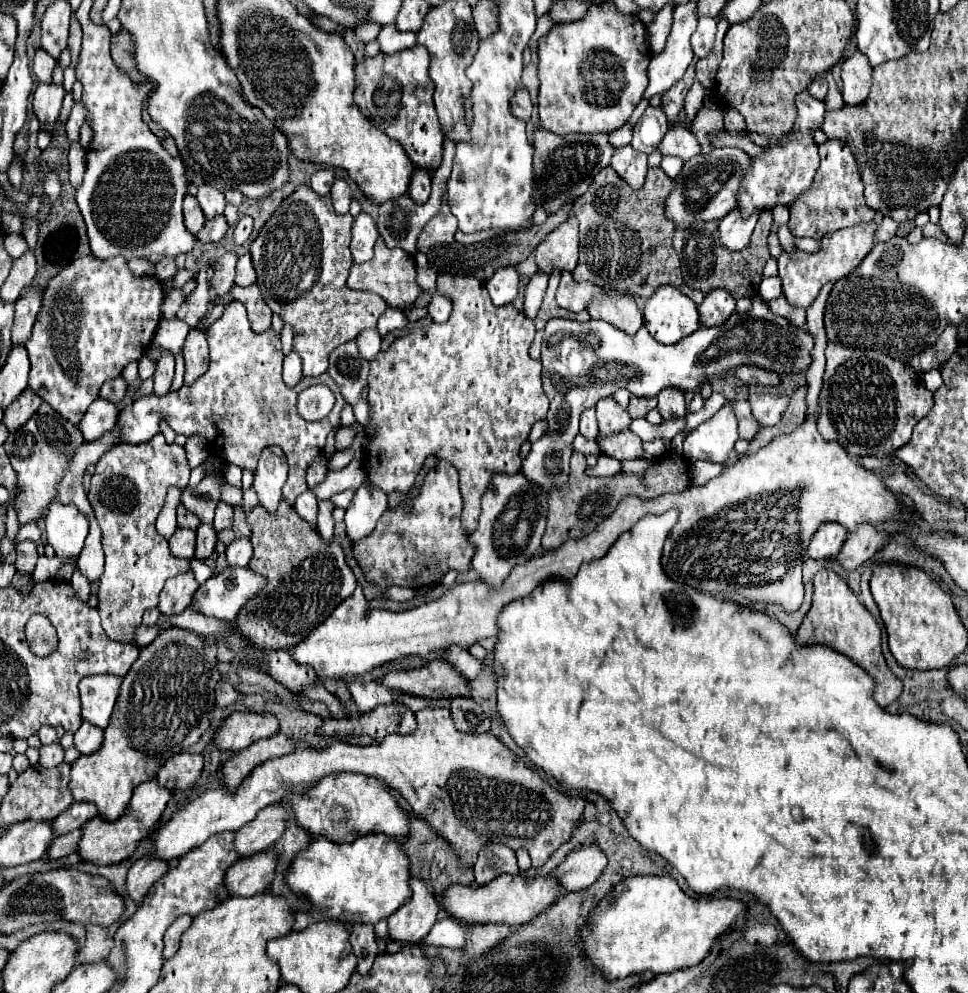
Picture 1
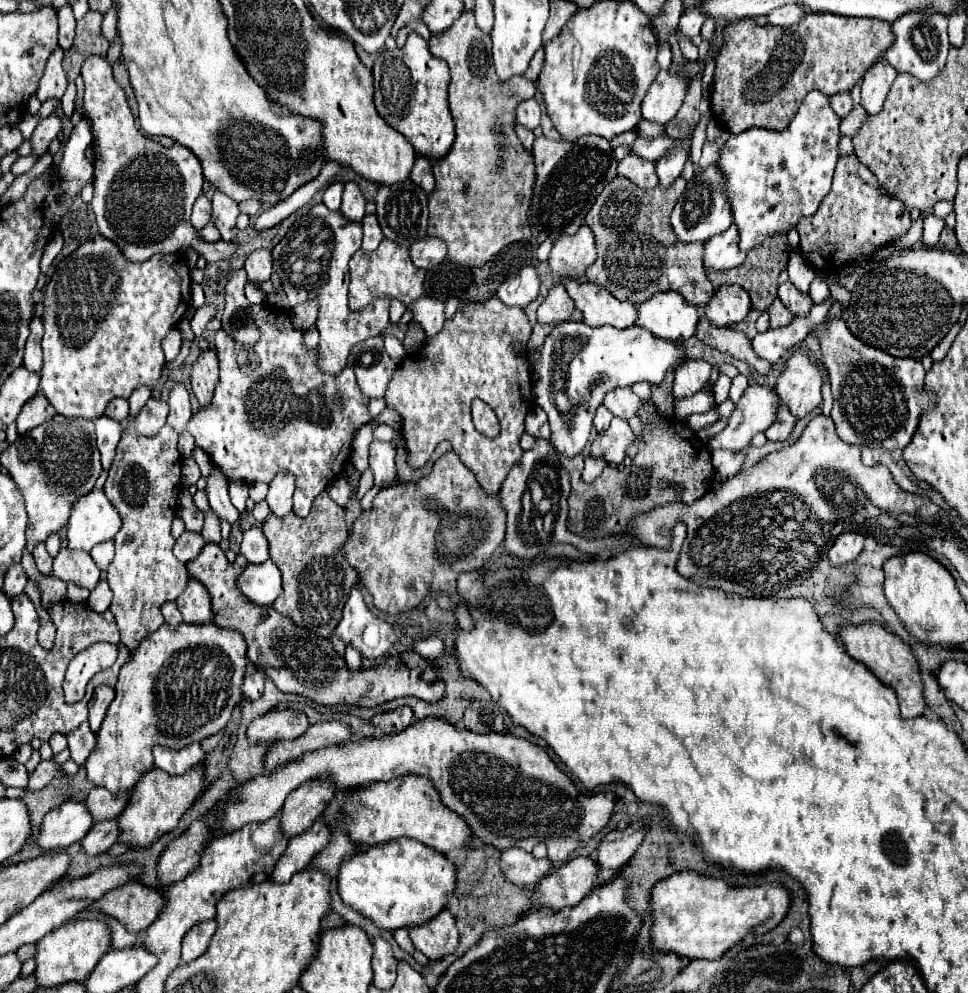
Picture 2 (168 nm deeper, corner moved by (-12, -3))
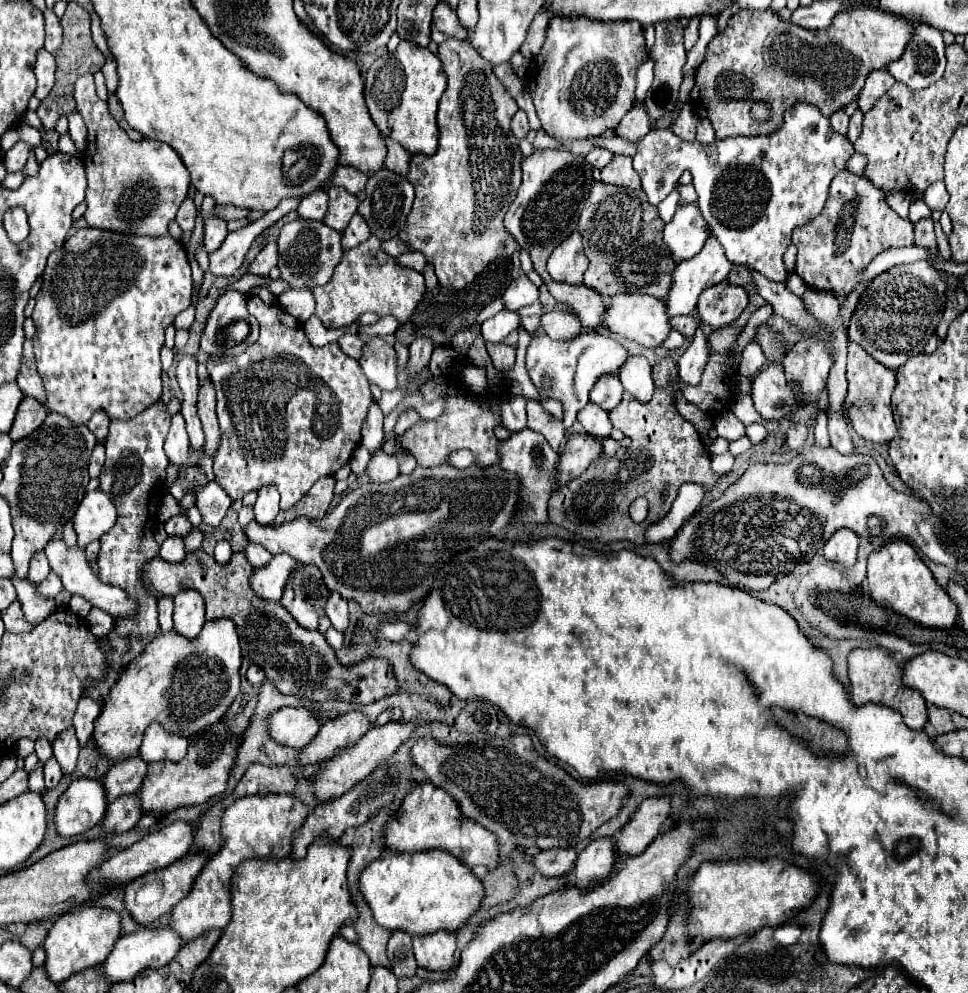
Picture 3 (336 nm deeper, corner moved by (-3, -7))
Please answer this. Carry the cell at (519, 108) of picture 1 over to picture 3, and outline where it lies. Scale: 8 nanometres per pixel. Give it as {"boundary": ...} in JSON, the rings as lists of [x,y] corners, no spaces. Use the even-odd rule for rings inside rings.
{"boundary":[[[517,110],[517,114],[511,120],[511,130],[517,138],[525,138],[529,132],[529,122],[527,122],[527,114],[523,110]]]}

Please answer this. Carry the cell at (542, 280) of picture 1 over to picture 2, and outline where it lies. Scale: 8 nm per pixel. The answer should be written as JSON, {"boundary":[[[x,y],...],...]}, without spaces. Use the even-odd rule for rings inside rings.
{"boundary":[[[556,284],[548,298],[542,302],[542,306],[538,308],[538,322],[540,324],[560,324],[564,320],[568,320],[574,312],[574,302],[570,296],[566,296],[566,290],[562,284]]]}

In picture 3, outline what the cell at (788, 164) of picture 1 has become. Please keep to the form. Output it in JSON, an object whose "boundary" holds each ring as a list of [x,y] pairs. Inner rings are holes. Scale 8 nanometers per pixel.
{"boundary":[[[797,102],[785,112],[785,122],[781,124],[781,128],[767,136],[737,136],[715,140],[713,144],[699,144],[685,142],[671,130],[651,130],[645,138],[641,138],[637,146],[633,168],[639,172],[643,192],[653,206],[669,196],[671,188],[677,186],[683,170],[691,170],[699,210],[709,230],[723,246],[725,258],[731,264],[739,262],[751,266],[755,272],[765,274],[765,278],[773,282],[785,282],[787,270],[783,266],[783,252],[791,244],[793,228],[807,224],[823,210],[833,176],[845,168],[845,162],[853,152],[853,144],[831,128],[829,118],[825,118],[821,110],[817,110],[815,106],[807,106],[807,102]]]}

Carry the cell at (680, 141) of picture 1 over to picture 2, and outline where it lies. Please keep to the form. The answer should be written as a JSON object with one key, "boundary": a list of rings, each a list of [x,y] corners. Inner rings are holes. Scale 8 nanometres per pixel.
{"boundary":[[[636,136],[636,140],[632,144],[628,144],[630,152],[644,158],[644,160],[658,160],[668,148],[672,148],[674,140],[668,136],[658,136],[658,138],[642,138]]]}

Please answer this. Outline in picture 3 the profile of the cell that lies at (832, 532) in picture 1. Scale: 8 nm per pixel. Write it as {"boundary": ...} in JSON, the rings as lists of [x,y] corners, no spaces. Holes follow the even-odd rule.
{"boundary":[[[837,530],[825,544],[823,556],[827,560],[839,562],[849,568],[857,560],[857,544],[859,544],[859,538],[853,530]]]}

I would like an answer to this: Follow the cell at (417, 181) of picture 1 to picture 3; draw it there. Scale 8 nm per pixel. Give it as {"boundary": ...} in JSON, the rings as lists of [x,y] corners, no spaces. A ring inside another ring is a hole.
{"boundary":[[[385,138],[385,142],[387,142],[385,168],[389,168],[395,174],[401,174],[401,176],[409,174],[409,158],[411,158],[411,154],[405,148],[401,148],[397,142],[389,140],[389,138]]]}

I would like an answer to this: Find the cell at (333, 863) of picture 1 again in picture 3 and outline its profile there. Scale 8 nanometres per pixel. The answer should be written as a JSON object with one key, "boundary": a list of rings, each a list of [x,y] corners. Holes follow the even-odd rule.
{"boundary":[[[427,850],[415,854],[385,852],[359,874],[359,892],[369,904],[375,920],[385,930],[403,930],[411,936],[433,934],[437,930],[455,932],[479,908],[483,886],[479,878],[453,854]]]}

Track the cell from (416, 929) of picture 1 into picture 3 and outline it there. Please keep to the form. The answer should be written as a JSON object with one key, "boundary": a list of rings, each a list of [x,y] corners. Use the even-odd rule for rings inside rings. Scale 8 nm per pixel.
{"boundary":[[[441,930],[425,936],[413,936],[413,952],[421,968],[451,970],[455,952],[455,934]]]}

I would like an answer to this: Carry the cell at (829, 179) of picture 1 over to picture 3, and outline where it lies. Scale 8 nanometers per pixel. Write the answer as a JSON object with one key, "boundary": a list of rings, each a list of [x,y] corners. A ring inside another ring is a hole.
{"boundary":[[[841,170],[829,188],[825,208],[813,222],[793,230],[797,246],[795,272],[813,290],[849,292],[855,286],[857,274],[879,254],[889,248],[913,246],[913,226],[897,216],[885,200],[885,194],[875,188],[865,176]]]}

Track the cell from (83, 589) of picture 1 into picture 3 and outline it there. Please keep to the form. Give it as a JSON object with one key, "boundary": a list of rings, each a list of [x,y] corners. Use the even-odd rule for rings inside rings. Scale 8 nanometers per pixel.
{"boundary":[[[51,570],[49,576],[47,576],[37,588],[39,588],[39,592],[41,592],[43,596],[53,598],[53,596],[57,596],[57,594],[63,590],[63,584],[61,584],[61,578],[57,578],[57,574],[53,574],[53,570]]]}

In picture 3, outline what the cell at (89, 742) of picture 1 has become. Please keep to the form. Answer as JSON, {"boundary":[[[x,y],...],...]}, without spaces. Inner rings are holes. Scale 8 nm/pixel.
{"boundary":[[[73,728],[61,732],[53,740],[53,756],[57,758],[57,762],[61,764],[61,770],[65,774],[71,774],[75,770],[77,754],[79,754],[79,740],[77,740]]]}

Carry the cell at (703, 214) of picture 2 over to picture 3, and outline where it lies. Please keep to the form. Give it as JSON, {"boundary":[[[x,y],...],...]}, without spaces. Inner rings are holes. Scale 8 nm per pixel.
{"boundary":[[[697,202],[677,206],[671,222],[665,224],[663,240],[671,250],[675,262],[693,258],[709,238],[709,228],[705,226]]]}

